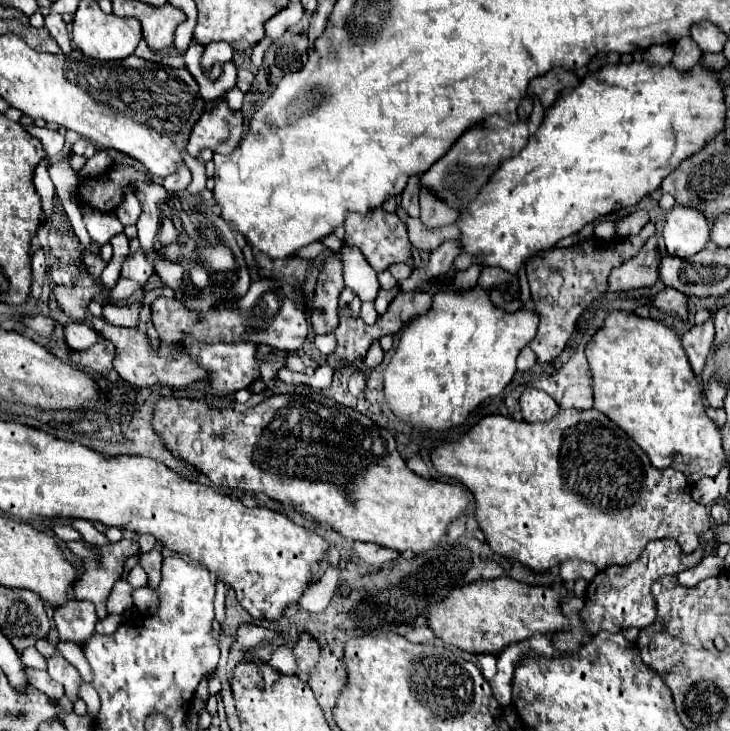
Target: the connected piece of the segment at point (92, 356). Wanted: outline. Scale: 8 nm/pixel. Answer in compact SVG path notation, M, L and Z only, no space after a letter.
M100 339L98 345L90 347L88 351L74 351L74 363L80 363L80 367L94 367L94 371L98 375L102 375L108 383L122 383L120 387L126 387L126 383L120 379L120 375L114 371L114 357L116 357L116 347L106 341L106 339Z

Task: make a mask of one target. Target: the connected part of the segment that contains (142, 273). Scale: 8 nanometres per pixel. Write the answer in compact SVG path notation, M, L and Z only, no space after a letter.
M142 251L128 257L124 261L124 265L122 265L122 277L130 279L130 281L136 281L140 285L144 285L152 273L154 273L154 267L152 267L152 263L146 259L146 255Z

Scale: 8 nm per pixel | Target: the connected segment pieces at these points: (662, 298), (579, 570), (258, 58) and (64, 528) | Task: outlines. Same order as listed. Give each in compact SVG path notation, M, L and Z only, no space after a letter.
M662 289L660 293L656 293L652 299L650 299L650 305L652 307L658 307L660 311L664 313L676 313L680 319L686 319L686 297L676 291L676 289Z
M570 559L560 565L560 577L564 579L564 583L574 583L576 579L592 581L596 577L596 573L598 573L598 569L592 563L584 563L578 559Z
M265 36L256 46L254 46L251 61L253 66L255 66L257 69L261 67L264 54L272 43L273 40Z
M54 523L54 525L52 525L52 531L56 531L56 535L58 535L62 541L78 541L78 539L82 539L82 535L80 535L74 527L70 527L70 525Z

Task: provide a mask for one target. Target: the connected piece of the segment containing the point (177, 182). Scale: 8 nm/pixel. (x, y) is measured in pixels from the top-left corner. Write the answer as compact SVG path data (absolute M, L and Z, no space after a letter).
M180 165L180 169L174 175L168 175L164 179L164 189L168 189L168 191L184 191L188 187L188 183L190 183L190 171L188 171L188 167Z

